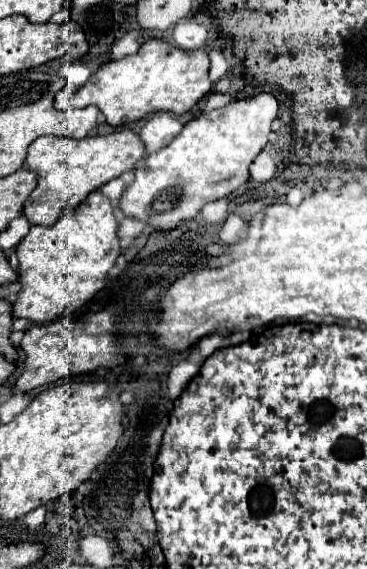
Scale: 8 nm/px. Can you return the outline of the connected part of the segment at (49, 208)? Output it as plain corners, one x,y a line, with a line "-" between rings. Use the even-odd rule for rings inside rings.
130,128
84,140
58,136
36,138
26,154
26,166
36,174
36,188
24,204
24,218
28,218
30,224
52,224
64,210
78,206
90,192
98,190
112,178
134,170
136,162
144,158
142,146
142,140

